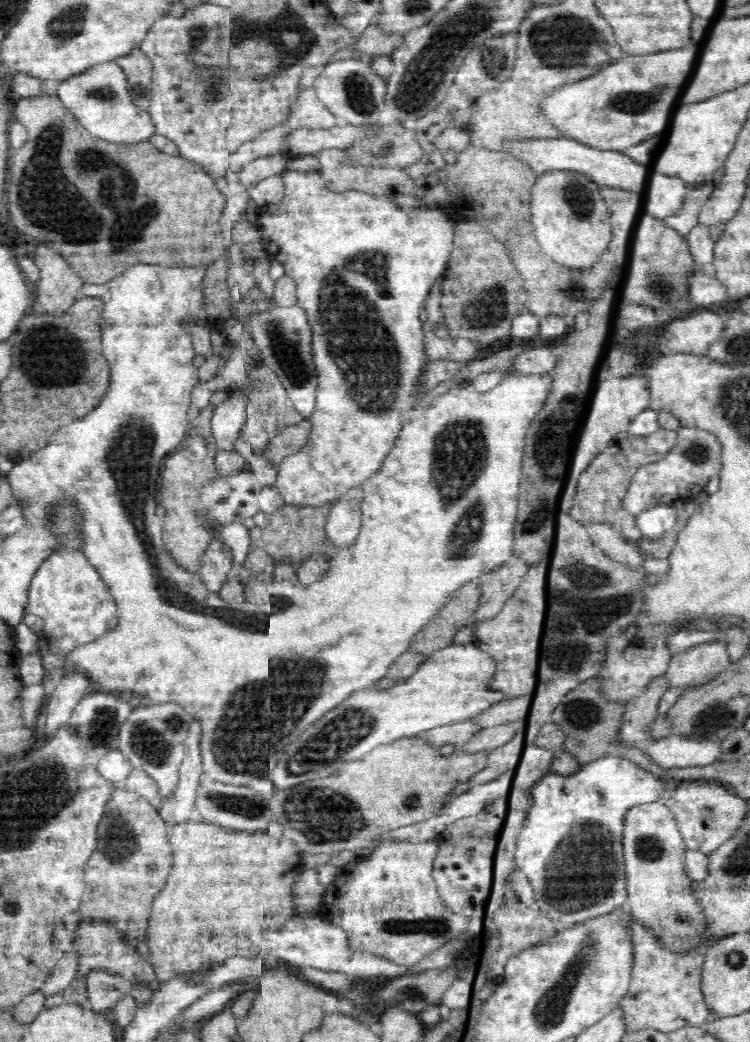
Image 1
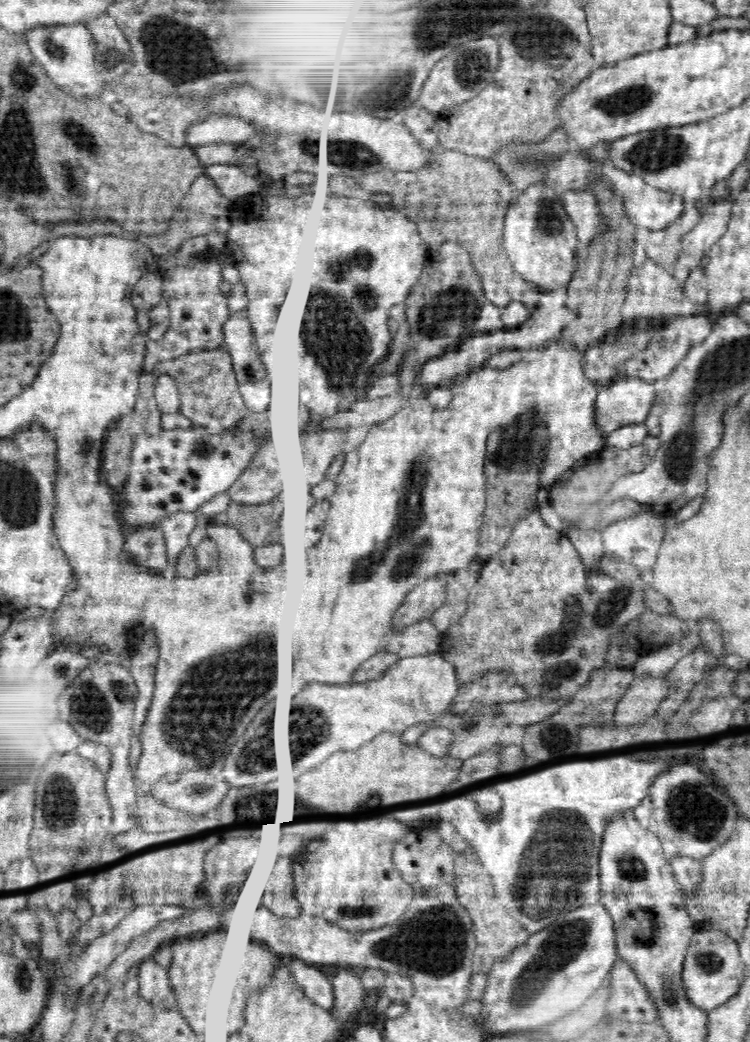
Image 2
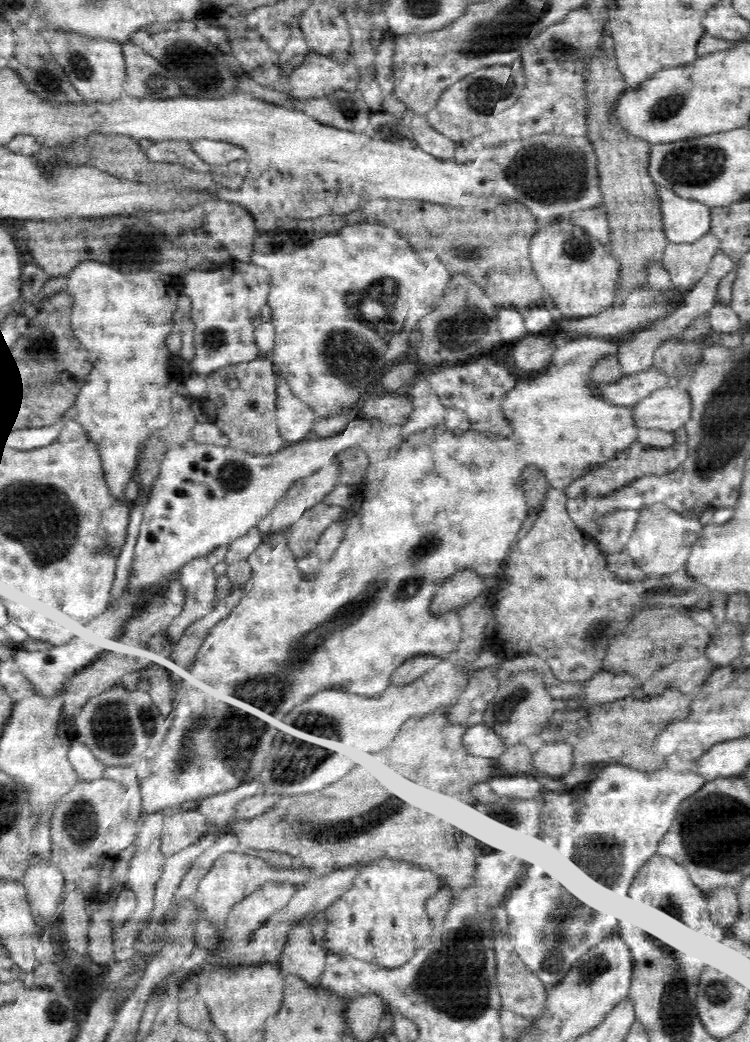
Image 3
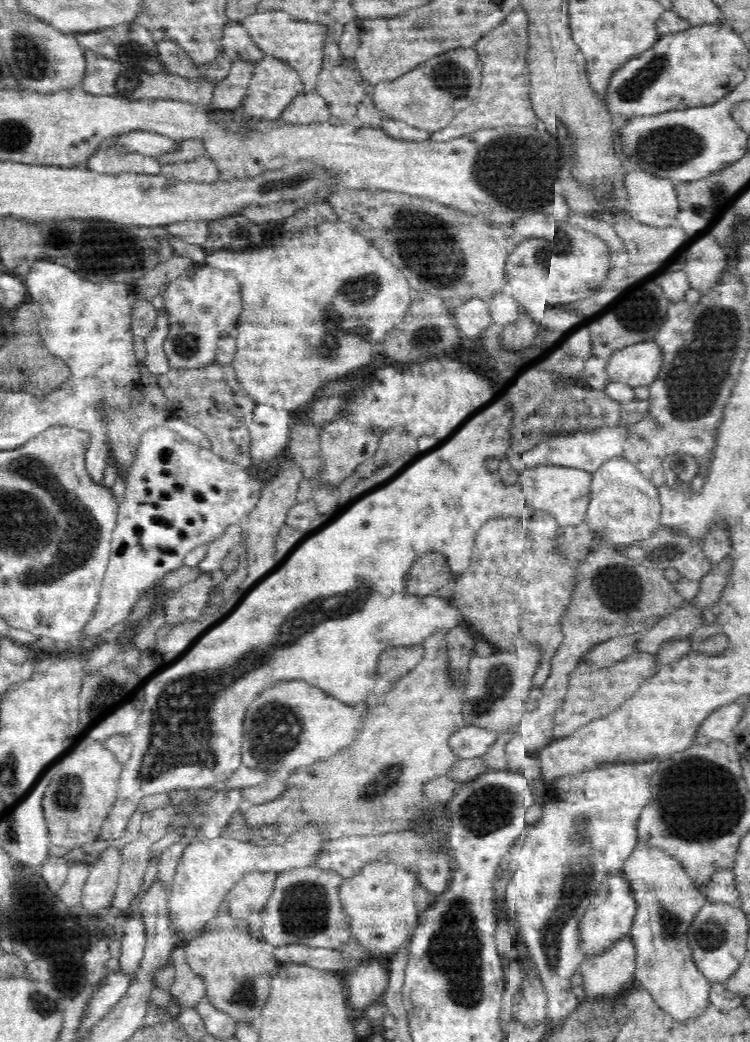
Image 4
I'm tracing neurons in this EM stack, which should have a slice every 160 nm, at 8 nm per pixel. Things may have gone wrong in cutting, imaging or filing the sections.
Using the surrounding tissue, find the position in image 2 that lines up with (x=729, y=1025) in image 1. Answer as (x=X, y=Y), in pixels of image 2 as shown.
(x=697, y=1033)

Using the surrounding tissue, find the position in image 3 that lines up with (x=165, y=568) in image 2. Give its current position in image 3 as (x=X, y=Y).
(x=193, y=600)

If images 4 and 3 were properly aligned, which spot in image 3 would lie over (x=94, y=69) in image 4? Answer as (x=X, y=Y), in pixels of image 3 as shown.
(x=136, y=65)

